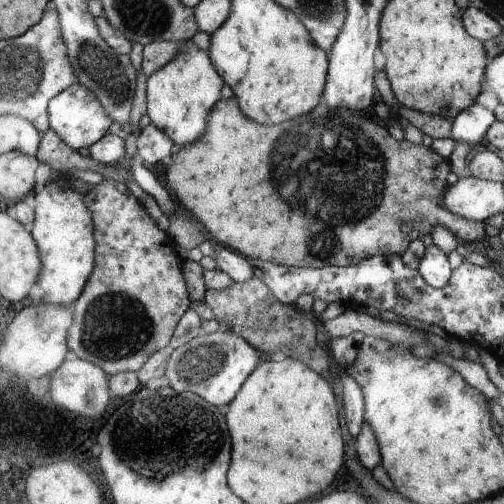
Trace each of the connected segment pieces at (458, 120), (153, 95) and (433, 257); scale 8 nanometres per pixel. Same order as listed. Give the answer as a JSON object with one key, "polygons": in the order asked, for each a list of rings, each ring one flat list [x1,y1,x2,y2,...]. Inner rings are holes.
{"polygons":[[[475,104,470,109,463,110,453,120,452,134,454,142,484,144,486,131,497,121,494,111,486,106]],[[192,40,186,41,179,50,169,63,148,76,146,82,146,108,151,122,160,130,163,130,173,140,174,144,186,144,186,142,202,136,202,132,206,130,206,116,214,108,214,104,222,100,220,91,225,82,222,75,216,70,211,58,208,58,208,54,198,48]],[[434,243,426,246,418,270,427,282,437,289,444,288,449,283,453,271,448,255]]]}

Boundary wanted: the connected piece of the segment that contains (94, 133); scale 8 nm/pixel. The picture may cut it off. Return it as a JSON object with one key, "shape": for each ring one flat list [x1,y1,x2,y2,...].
{"shape":[[79,82,69,86,62,93,57,94,50,100,50,128,73,149,90,148,95,142,106,136,108,128,112,126,112,119,108,116,102,103,96,95]]}

